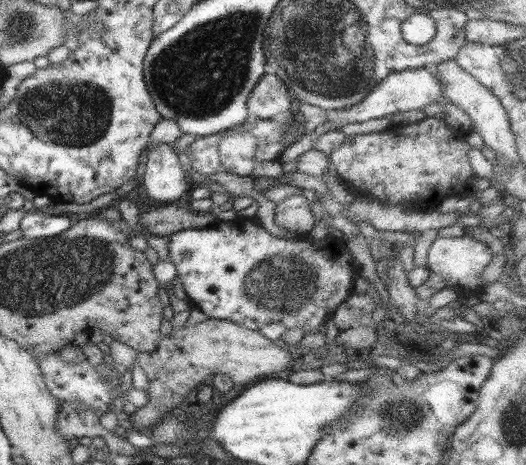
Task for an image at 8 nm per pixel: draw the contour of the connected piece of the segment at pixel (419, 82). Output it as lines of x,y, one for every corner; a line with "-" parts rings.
416,68
404,71
392,72
378,82
376,87
360,102
352,104
348,108
334,110
334,115
326,116
326,122
334,123
336,130
348,123
360,123
368,119
380,119
380,117
391,116
396,111
410,111
410,109
422,109
424,105
434,103
435,99
442,95
442,85
433,73
432,69

